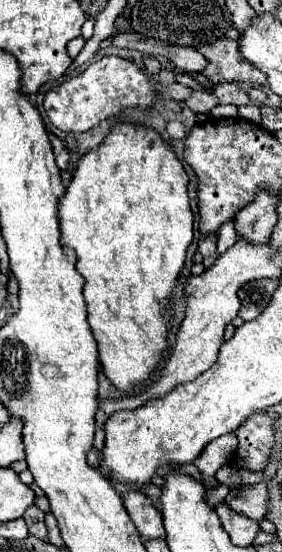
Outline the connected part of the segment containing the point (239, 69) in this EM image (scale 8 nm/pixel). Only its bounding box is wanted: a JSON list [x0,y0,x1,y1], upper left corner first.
[199,39,265,85]

